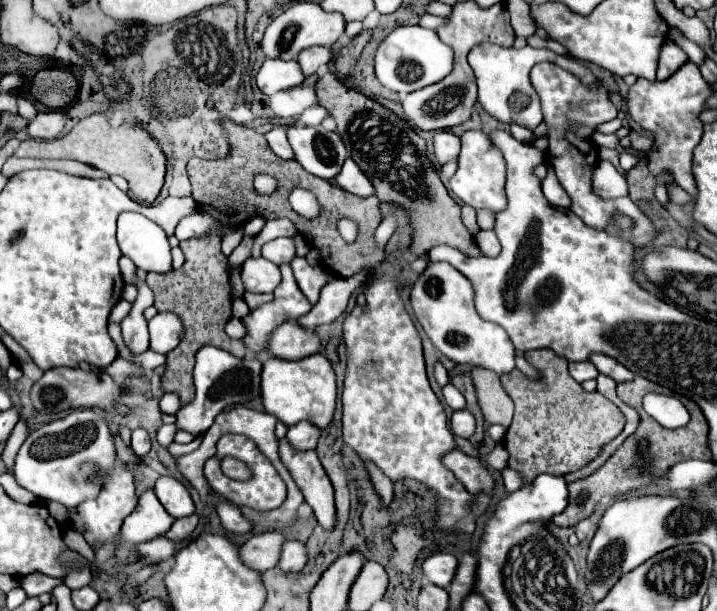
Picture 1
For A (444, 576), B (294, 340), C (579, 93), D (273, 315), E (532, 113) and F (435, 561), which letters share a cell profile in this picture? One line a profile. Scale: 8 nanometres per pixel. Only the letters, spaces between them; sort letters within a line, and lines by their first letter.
A F
B
C
D
E

